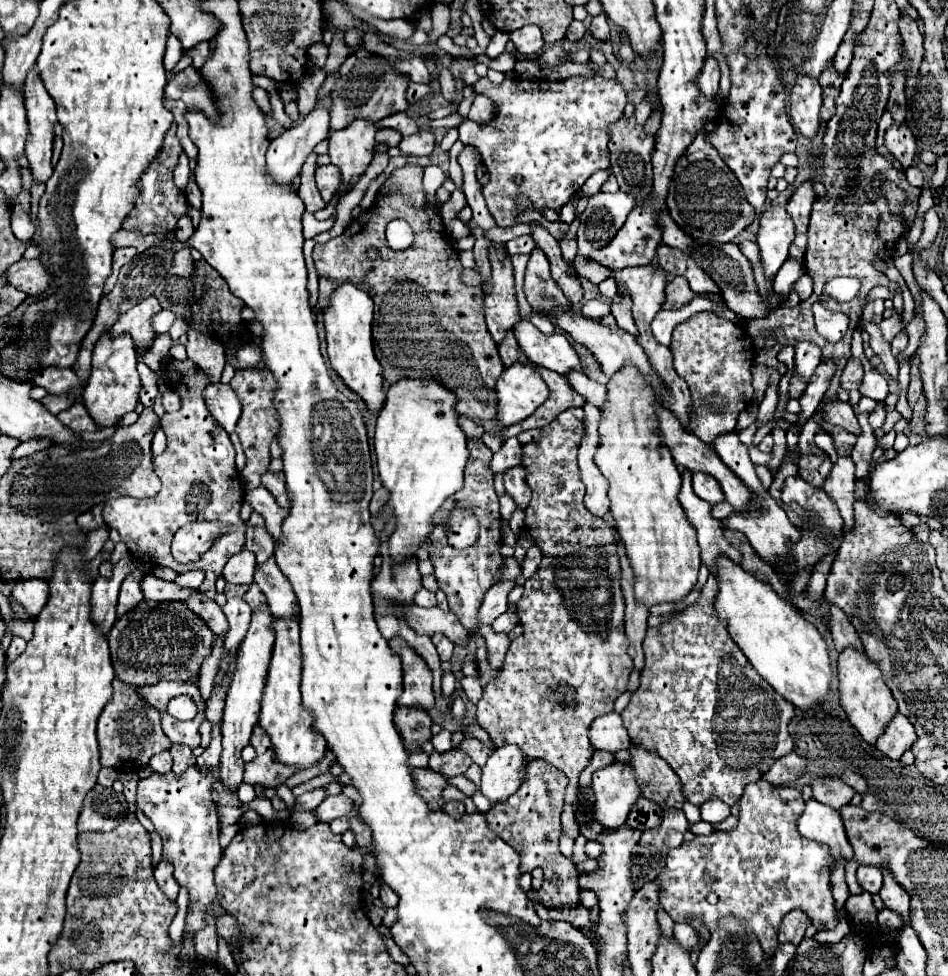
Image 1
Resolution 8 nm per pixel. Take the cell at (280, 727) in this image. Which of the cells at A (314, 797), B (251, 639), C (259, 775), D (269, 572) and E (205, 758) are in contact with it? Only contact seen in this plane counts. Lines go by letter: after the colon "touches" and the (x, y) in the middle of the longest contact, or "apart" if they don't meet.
A: apart
B: touches (267, 670)
C: touches (273, 749)
D: touches (287, 618)
E: apart

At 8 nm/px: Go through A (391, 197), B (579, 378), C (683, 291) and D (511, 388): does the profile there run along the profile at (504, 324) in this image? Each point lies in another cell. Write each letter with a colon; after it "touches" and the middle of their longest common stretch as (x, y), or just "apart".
A: touches (485, 321)
B: apart
C: apart
D: apart

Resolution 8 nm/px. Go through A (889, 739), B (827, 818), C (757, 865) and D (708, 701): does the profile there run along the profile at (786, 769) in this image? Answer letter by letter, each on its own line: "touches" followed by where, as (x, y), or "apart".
A: apart
B: apart
C: touches (774, 784)
D: touches (774, 762)

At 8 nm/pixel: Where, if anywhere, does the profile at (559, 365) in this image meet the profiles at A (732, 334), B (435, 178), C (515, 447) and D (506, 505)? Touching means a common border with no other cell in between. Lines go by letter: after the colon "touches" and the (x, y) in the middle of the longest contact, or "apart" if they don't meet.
A: apart
B: apart
C: apart
D: apart

